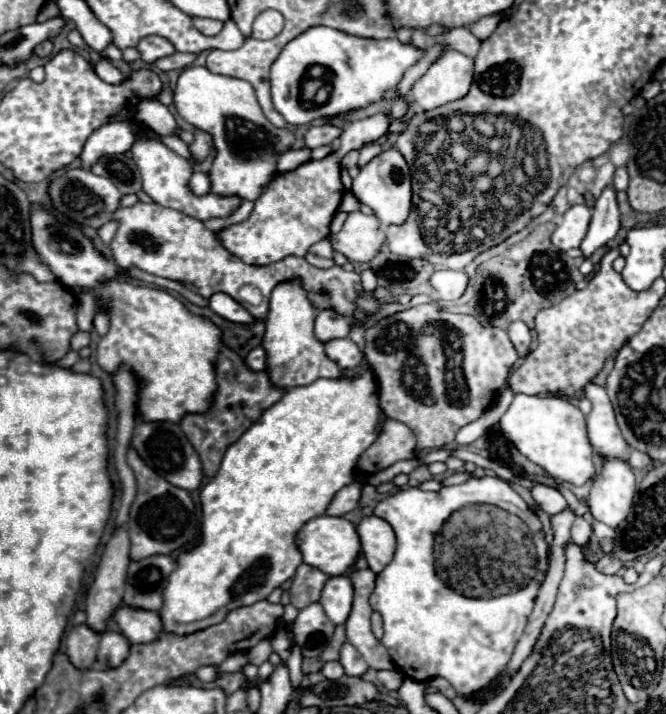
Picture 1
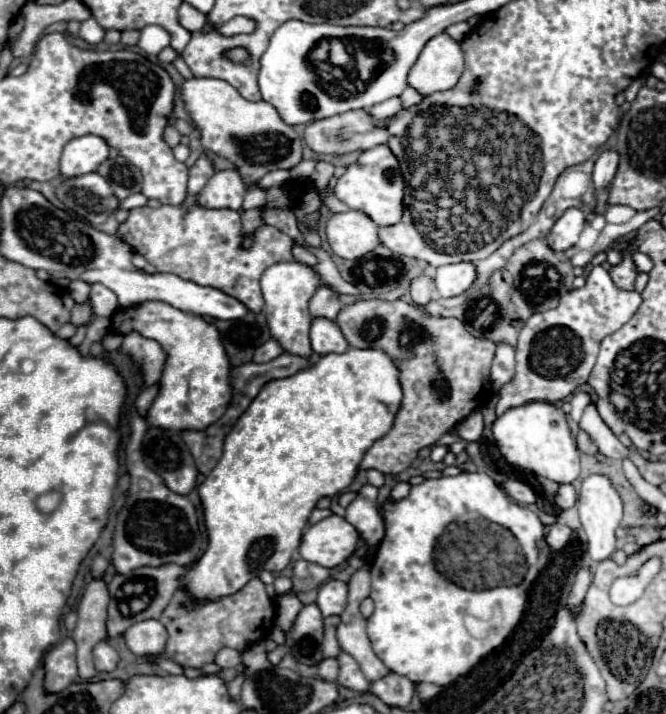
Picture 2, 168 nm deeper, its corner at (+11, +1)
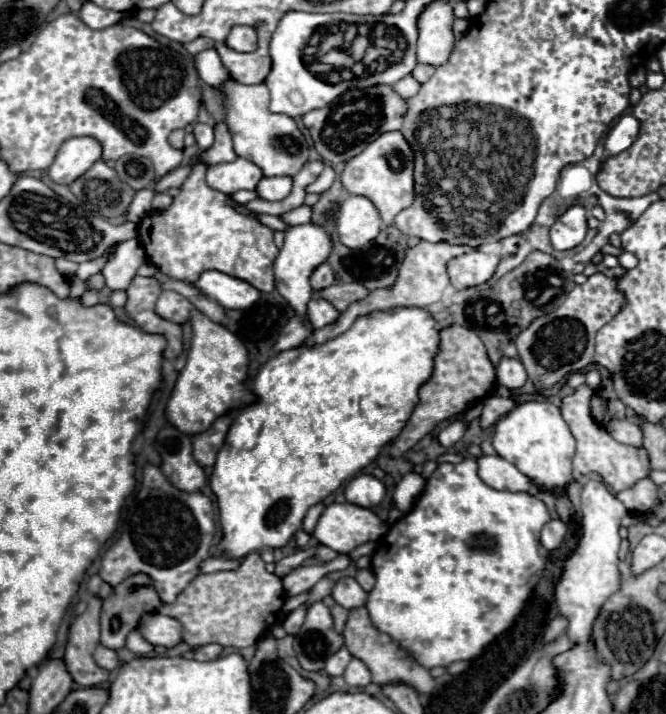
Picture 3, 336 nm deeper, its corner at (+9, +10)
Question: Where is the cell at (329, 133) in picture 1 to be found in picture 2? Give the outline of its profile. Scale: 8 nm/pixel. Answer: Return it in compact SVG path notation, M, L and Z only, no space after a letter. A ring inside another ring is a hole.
M349 110L345 114L337 114L325 120L315 120L305 126L307 146L317 154L327 154L327 156L345 156L357 150L369 150L373 146L385 144L387 140L389 140L387 128L375 126L375 120L367 110Z

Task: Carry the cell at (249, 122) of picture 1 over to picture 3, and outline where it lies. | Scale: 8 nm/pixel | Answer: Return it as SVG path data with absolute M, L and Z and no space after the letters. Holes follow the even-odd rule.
M233 79L221 83L223 93L223 111L225 111L225 125L233 137L235 153L243 159L253 161L263 169L267 177L275 175L297 175L297 171L309 159L309 149L305 147L305 137L299 131L297 123L281 113L271 113L269 109L269 89L259 85L243 85Z

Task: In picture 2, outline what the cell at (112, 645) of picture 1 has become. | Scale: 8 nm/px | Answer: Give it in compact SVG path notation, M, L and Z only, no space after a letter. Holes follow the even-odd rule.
M103 640L93 648L93 660L95 660L95 668L99 672L113 672L117 668L119 654Z

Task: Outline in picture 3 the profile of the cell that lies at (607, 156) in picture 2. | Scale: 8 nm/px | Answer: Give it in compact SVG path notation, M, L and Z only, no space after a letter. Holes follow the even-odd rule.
M623 115L605 139L607 157L615 157L615 155L623 153L625 149L629 149L631 143L635 141L637 133L639 133L639 121L633 115Z

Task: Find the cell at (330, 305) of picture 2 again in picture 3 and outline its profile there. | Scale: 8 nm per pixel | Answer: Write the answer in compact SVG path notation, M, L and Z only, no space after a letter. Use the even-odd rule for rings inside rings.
M329 263L319 265L319 267L313 271L313 275L311 275L311 287L313 287L315 291L327 289L327 287L331 287L333 283L335 283L335 273L333 273L333 269L329 267Z

